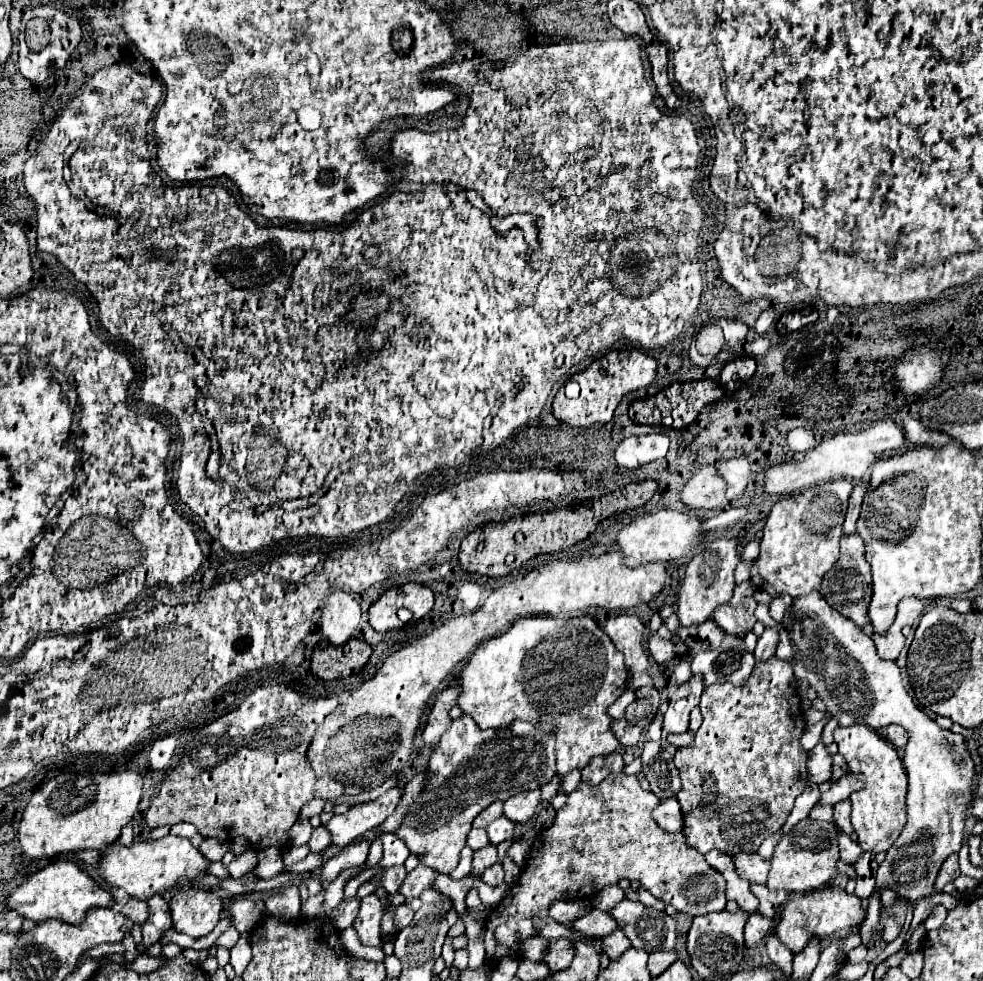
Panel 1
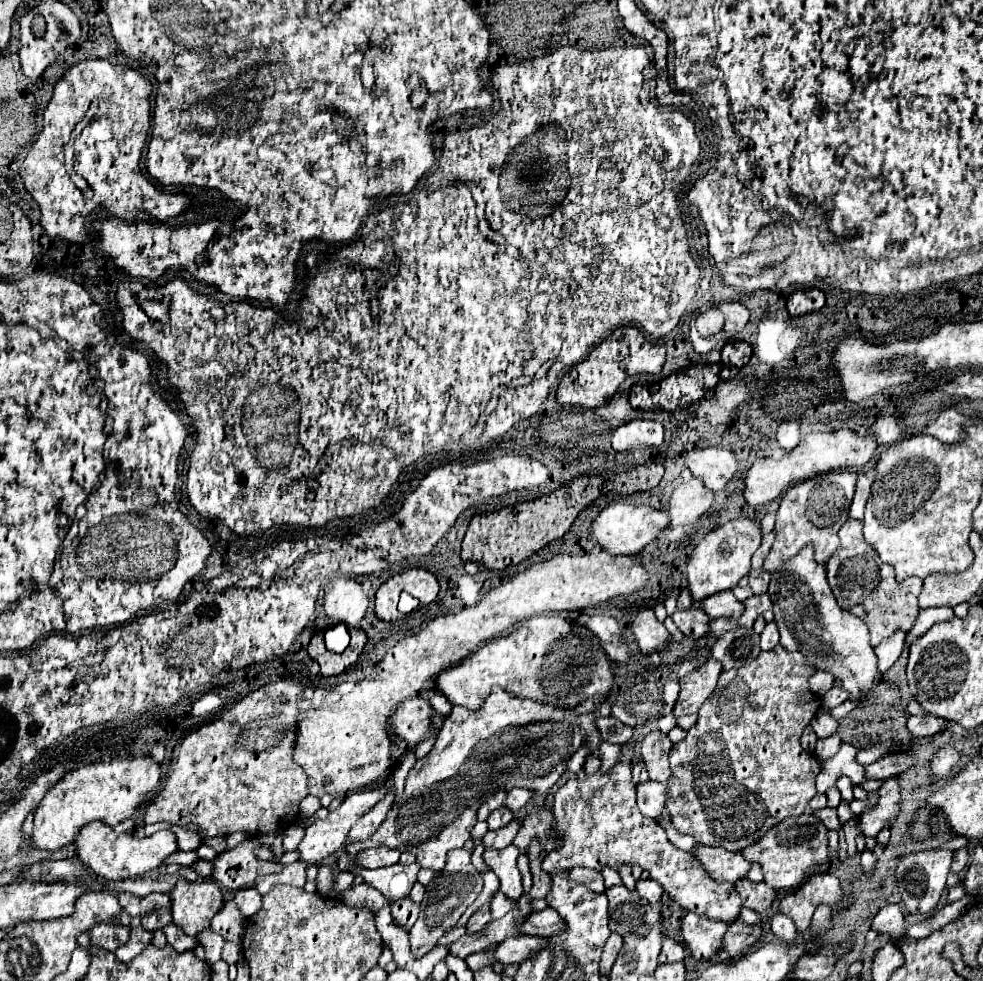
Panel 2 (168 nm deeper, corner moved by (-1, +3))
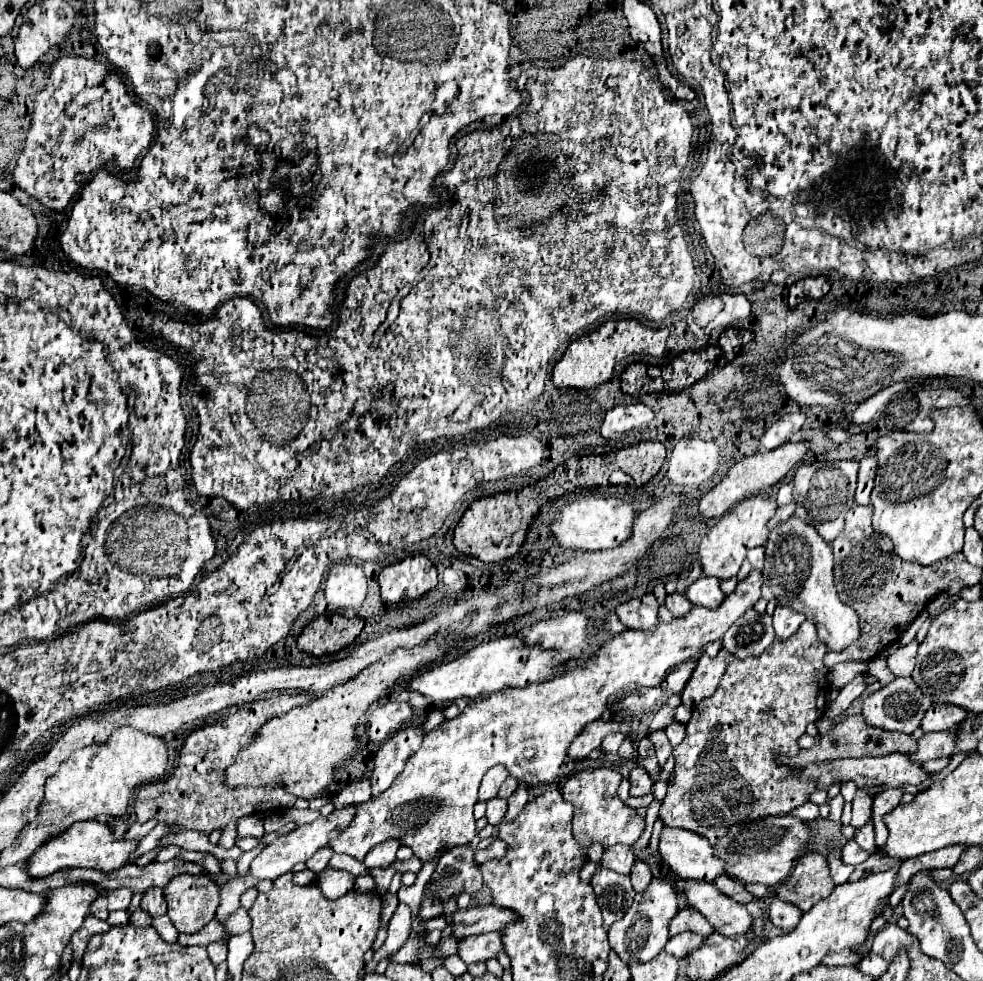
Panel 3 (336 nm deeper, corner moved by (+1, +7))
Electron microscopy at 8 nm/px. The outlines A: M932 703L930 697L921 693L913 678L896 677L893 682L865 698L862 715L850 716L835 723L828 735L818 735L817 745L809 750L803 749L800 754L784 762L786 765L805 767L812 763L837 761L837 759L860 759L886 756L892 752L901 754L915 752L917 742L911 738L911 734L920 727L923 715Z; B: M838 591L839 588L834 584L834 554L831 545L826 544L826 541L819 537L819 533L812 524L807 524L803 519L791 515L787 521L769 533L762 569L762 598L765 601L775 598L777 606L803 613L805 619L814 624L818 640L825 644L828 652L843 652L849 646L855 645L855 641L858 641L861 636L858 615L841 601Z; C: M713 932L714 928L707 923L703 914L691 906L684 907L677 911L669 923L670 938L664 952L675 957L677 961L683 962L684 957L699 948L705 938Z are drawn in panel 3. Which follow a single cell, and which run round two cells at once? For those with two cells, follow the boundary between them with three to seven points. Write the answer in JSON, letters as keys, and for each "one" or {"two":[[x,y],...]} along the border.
{"A":{"two":[[862,715],[872,726],[902,731],[910,735]]},"B":"one","C":{"two":[[670,936],[683,931],[693,931],[704,938]]}}

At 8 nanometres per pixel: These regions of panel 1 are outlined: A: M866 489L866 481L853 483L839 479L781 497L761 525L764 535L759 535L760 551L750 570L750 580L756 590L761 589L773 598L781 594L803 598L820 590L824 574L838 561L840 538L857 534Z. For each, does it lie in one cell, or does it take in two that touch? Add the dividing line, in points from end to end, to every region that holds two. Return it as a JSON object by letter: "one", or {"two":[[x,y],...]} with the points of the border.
{"A":{"two":[[855,483],[848,495],[845,515],[842,521],[843,534]]}}

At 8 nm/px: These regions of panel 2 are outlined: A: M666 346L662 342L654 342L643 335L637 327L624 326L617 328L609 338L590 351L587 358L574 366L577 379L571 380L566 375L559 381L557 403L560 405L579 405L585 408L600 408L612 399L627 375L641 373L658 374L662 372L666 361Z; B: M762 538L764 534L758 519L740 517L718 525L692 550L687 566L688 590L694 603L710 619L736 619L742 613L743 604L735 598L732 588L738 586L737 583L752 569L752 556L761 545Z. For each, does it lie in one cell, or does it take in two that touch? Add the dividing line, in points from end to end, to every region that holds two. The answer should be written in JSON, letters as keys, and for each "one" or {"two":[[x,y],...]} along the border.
{"A":"one","B":{"two":[[731,590],[717,591],[696,603]]}}

